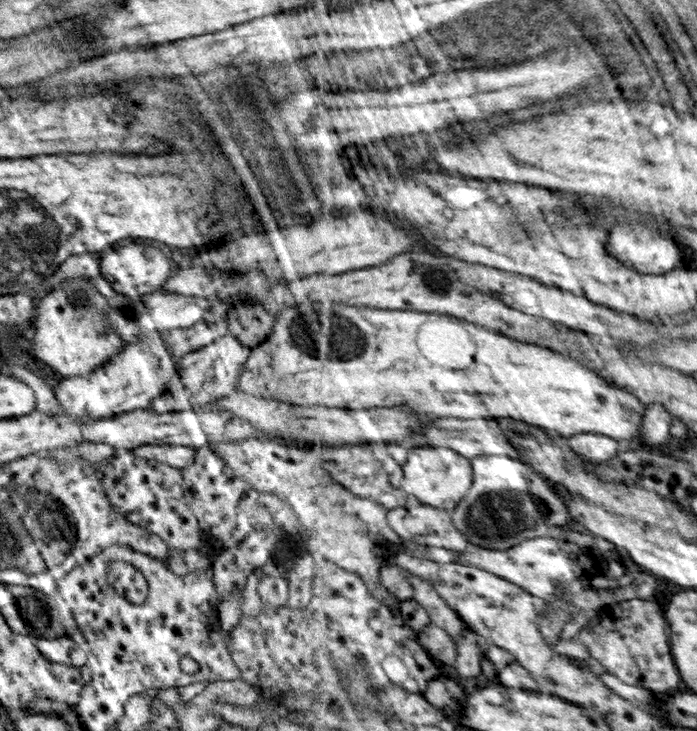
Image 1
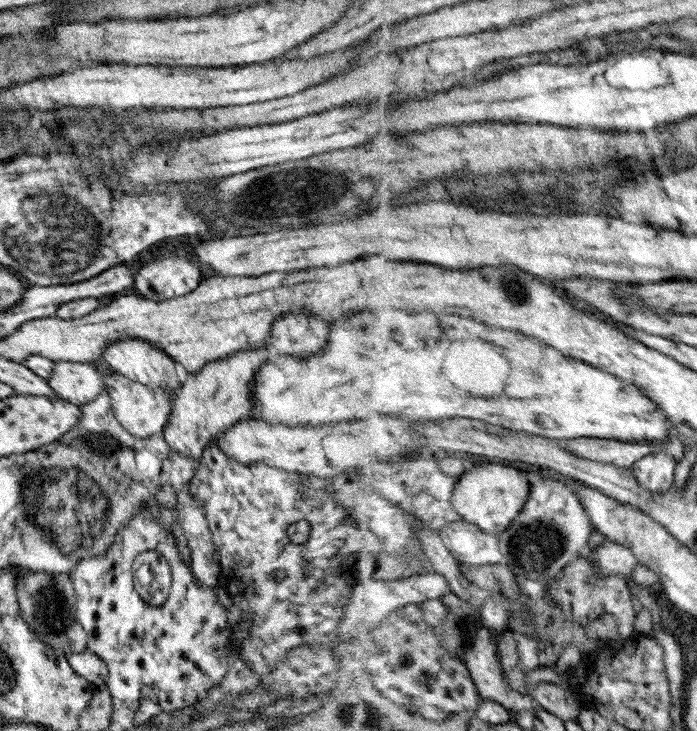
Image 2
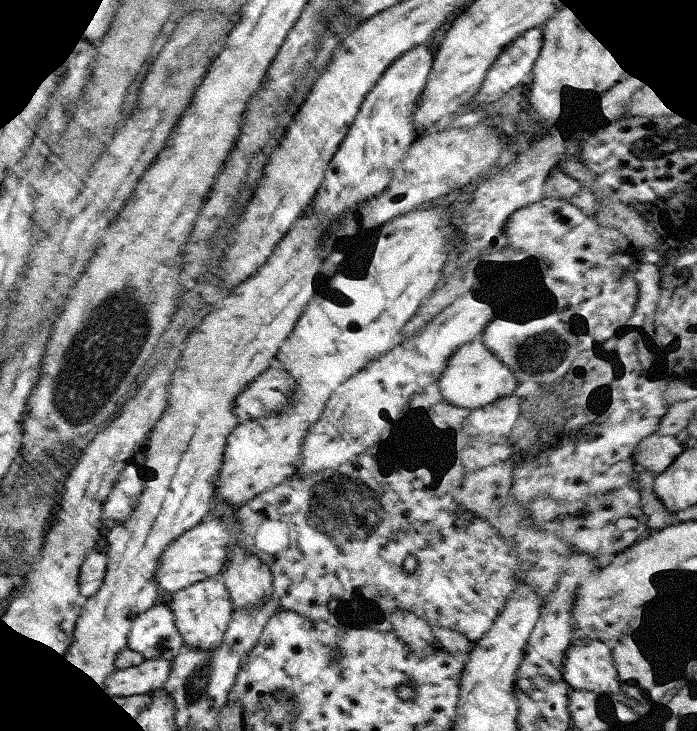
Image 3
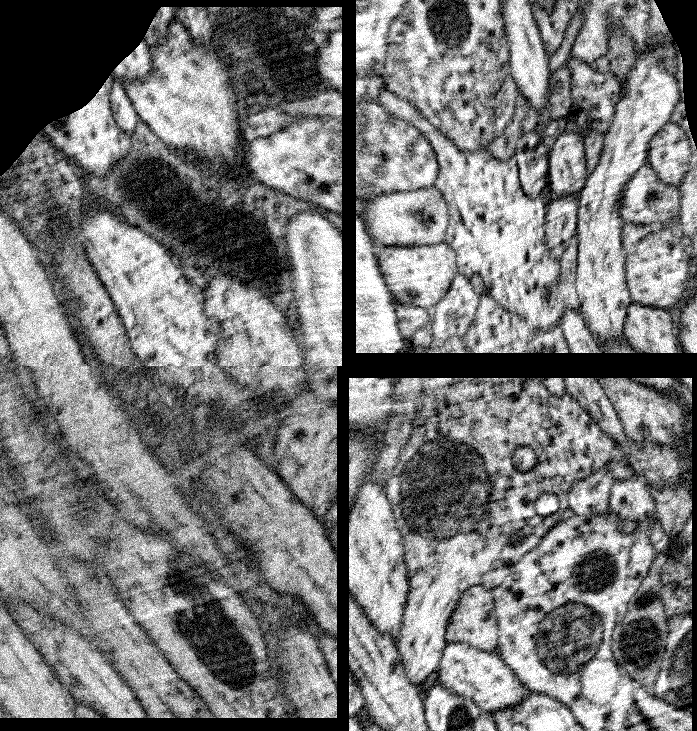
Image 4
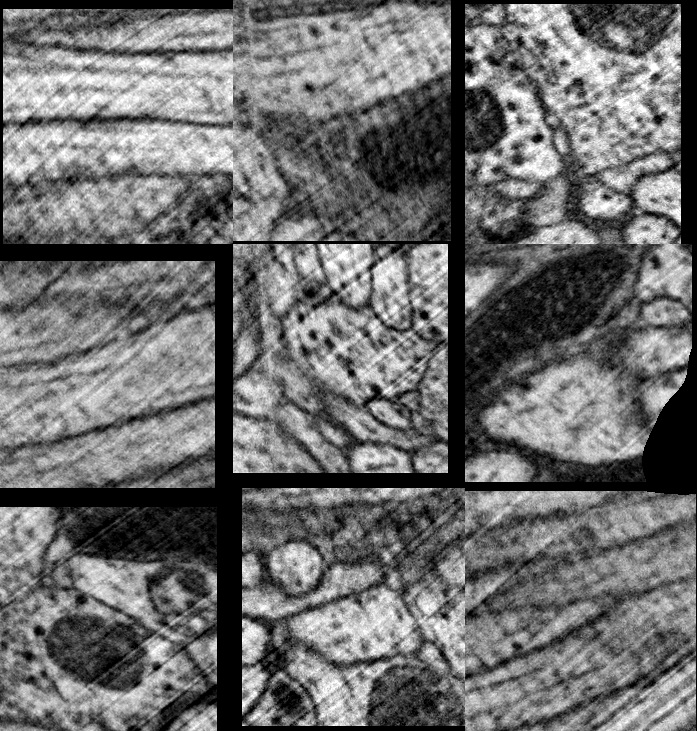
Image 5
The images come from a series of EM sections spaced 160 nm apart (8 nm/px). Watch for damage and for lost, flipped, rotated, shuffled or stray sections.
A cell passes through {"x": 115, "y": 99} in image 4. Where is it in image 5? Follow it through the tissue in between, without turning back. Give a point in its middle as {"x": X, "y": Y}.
{"x": 665, "y": 312}

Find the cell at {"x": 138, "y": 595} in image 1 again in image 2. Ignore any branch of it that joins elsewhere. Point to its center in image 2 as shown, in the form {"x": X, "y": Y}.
{"x": 150, "y": 575}

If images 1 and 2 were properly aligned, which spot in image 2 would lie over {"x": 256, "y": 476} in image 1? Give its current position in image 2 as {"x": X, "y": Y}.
{"x": 299, "y": 502}

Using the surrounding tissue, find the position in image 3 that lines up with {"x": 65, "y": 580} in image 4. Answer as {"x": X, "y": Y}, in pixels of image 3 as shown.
{"x": 59, "y": 242}

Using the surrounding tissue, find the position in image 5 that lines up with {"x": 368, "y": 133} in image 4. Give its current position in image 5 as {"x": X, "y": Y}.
{"x": 28, "y": 555}

